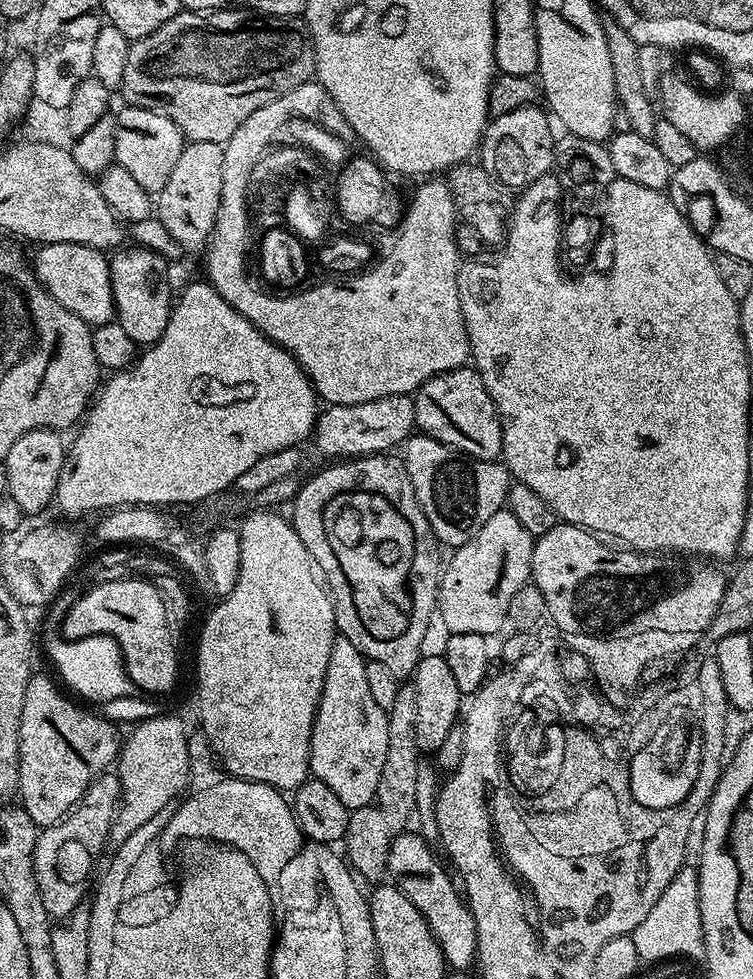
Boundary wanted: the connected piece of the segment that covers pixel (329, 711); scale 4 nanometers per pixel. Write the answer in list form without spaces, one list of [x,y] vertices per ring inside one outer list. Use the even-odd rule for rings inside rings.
[[[337,635],[334,646],[332,647],[332,657],[330,658],[330,666],[328,673],[324,679],[324,689],[322,690],[322,698],[320,705],[316,711],[314,718],[314,726],[312,727],[312,737],[310,738],[310,762],[308,763],[308,771],[313,777],[322,782],[326,782],[326,786],[330,786],[330,790],[334,790],[334,794],[342,802],[342,806],[346,806],[350,810],[355,810],[366,806],[374,798],[374,790],[378,790],[378,778],[382,778],[382,765],[386,763],[386,726],[388,725],[388,714],[382,710],[382,706],[378,706],[378,702],[374,702],[374,698],[370,698],[370,689],[366,683],[366,658],[354,646],[354,642],[350,642],[345,636]]]

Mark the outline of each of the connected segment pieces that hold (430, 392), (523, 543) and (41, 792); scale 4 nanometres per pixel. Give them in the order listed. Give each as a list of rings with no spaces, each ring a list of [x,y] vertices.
[[[475,367],[455,368],[430,378],[416,389],[413,406],[415,427],[423,435],[438,442],[446,442],[446,446],[454,446],[459,452],[465,452],[479,460],[501,459],[504,447],[498,410],[490,394],[484,389],[482,378]]]
[[[506,510],[498,511],[494,518],[489,518],[466,542],[461,548],[455,549],[451,553],[452,557],[447,557],[446,567],[443,569],[440,578],[440,591],[438,593],[438,620],[448,627],[449,633],[458,634],[482,634],[492,638],[500,627],[508,624],[507,611],[509,609],[510,598],[518,590],[522,589],[524,584],[529,583],[532,575],[532,546],[534,538],[526,530],[522,530],[522,522],[514,518]]]
[[[34,674],[30,678],[26,686],[26,702],[22,702],[22,722],[20,723],[18,800],[26,810],[26,814],[30,814],[32,821],[41,829],[57,824],[80,803],[90,782],[97,776],[101,776],[103,772],[109,771],[117,763],[122,747],[122,732],[120,736],[121,729],[115,723],[109,721],[99,711],[77,702],[71,695],[63,696],[60,693],[61,685],[55,679],[53,680],[40,674]]]

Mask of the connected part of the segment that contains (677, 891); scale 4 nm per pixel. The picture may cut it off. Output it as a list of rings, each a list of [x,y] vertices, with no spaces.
[[[681,866],[674,874],[670,886],[662,890],[658,902],[650,906],[650,914],[638,922],[638,926],[630,933],[634,942],[634,950],[638,950],[641,961],[664,960],[667,956],[697,956],[704,954],[704,931],[702,930],[702,918],[700,917],[700,895],[698,894],[698,871],[695,867]]]

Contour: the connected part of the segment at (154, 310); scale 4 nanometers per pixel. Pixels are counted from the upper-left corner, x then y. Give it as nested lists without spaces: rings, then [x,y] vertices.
[[[145,247],[134,248],[133,252],[117,251],[110,260],[112,297],[116,303],[115,319],[122,326],[122,330],[130,334],[130,338],[137,346],[151,346],[160,341],[170,322],[170,314],[174,307],[174,292],[172,296],[163,274],[160,273],[166,265],[165,261],[156,252],[149,251]]]

